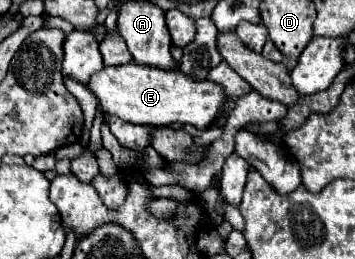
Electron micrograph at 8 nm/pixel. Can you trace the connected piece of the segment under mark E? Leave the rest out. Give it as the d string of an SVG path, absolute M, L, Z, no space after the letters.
M128 62L122 66L104 66L98 74L94 74L88 82L88 90L94 94L98 108L104 114L112 114L130 124L192 124L200 130L206 130L214 118L222 102L228 96L222 92L220 86L208 80L192 80L178 70L160 70L150 66L140 66L136 62Z

